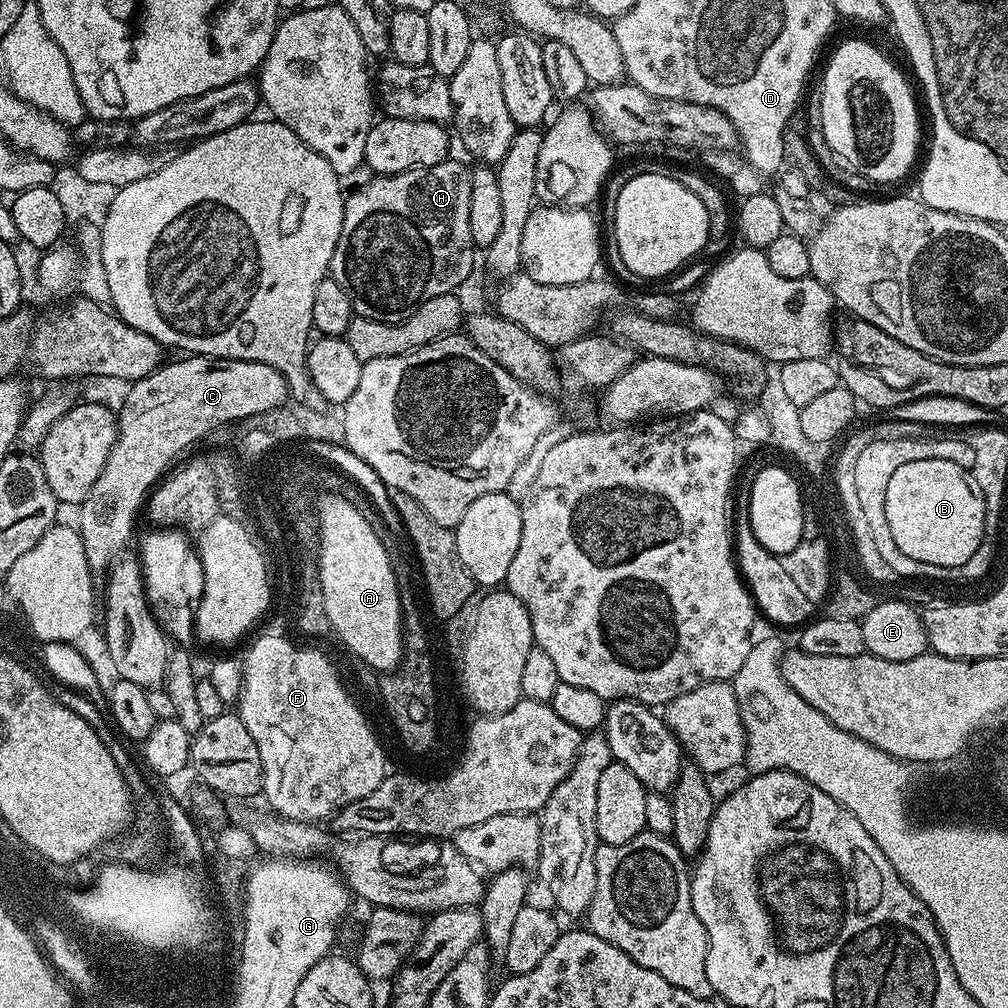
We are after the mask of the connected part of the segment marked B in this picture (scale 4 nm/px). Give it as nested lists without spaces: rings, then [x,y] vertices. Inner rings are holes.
[[[949,460],[907,462],[898,467],[886,489],[886,519],[902,554],[936,567],[958,567],[978,550],[984,532],[984,495],[971,471]]]

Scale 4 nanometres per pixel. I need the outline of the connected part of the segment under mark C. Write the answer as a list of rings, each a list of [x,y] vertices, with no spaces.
[[[188,354],[183,357],[185,360],[176,360],[165,362],[161,364],[160,369],[152,372],[146,378],[135,381],[131,385],[132,388],[124,396],[124,405],[118,408],[118,419],[116,422],[116,441],[110,450],[110,458],[106,458],[106,466],[102,466],[102,474],[98,474],[98,482],[94,482],[94,486],[90,486],[90,494],[86,494],[86,498],[78,506],[80,517],[74,521],[75,527],[78,529],[80,537],[82,538],[82,546],[86,550],[86,562],[90,566],[93,574],[107,573],[111,568],[112,563],[116,561],[119,556],[125,551],[124,548],[128,543],[130,545],[134,540],[134,533],[132,531],[136,528],[136,511],[145,507],[149,493],[156,488],[158,481],[183,457],[183,452],[187,450],[191,444],[196,444],[204,435],[207,434],[211,428],[216,428],[219,424],[227,425],[229,422],[235,422],[247,418],[248,415],[261,414],[262,411],[270,410],[271,407],[278,407],[284,401],[289,399],[288,388],[290,388],[289,381],[284,379],[283,372],[274,370],[270,366],[266,366],[262,362],[250,362],[249,360],[222,360],[218,356],[198,356],[195,354]]]

